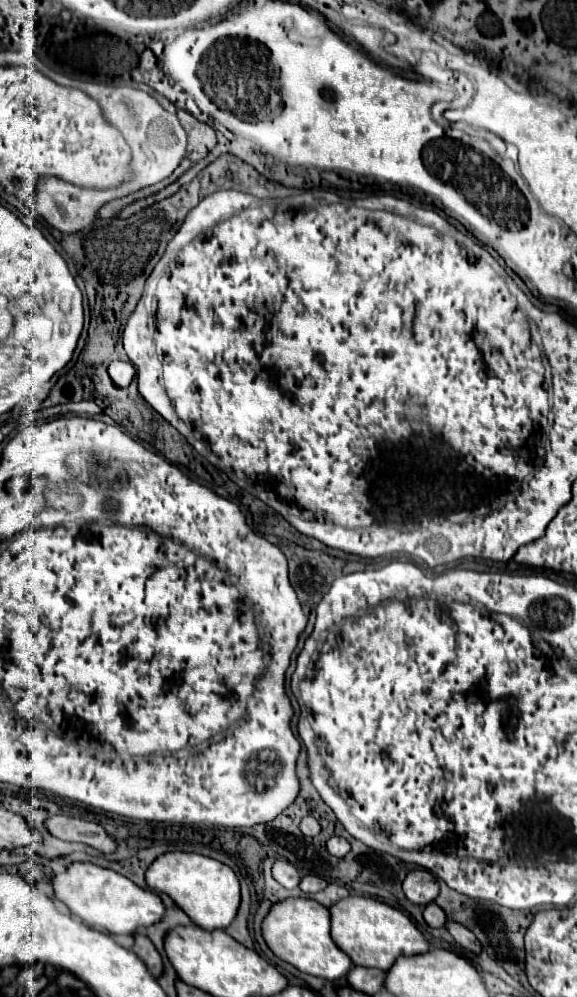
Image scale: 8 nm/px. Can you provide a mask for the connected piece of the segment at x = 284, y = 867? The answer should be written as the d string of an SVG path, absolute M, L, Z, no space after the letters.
M277 859L273 863L273 879L277 883L281 883L285 889L295 889L299 885L299 881L301 881L297 869L291 863L281 861L281 859Z

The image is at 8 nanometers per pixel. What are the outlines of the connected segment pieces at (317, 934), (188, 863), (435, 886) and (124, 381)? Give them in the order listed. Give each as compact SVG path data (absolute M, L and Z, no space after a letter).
M287 897L285 901L277 901L277 905L269 909L265 921L261 923L261 933L267 947L279 959L291 963L301 973L333 981L345 977L353 963L337 945L333 945L329 923L329 909L321 903L307 897Z
M171 851L159 855L145 871L145 883L153 891L167 893L187 915L189 919L211 931L211 929L227 929L227 925L235 919L239 909L239 881L231 867L211 857L203 857L197 853Z
M415 869L405 877L403 893L411 903L427 905L433 903L439 895L439 881L427 869Z
M113 361L109 365L109 375L117 387L127 387L135 377L135 367L125 361Z

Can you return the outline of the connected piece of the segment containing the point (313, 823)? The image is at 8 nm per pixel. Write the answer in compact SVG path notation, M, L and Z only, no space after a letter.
M305 817L305 819L301 821L301 831L303 831L303 835L307 835L307 837L317 837L317 835L321 833L321 825L319 825L317 819Z

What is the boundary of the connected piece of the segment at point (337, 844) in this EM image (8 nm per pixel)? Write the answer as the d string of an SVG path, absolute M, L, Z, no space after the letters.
M331 837L331 839L327 841L327 849L329 849L329 853L335 855L335 857L345 857L345 855L349 853L351 845L349 845L349 841L347 841L345 837Z

